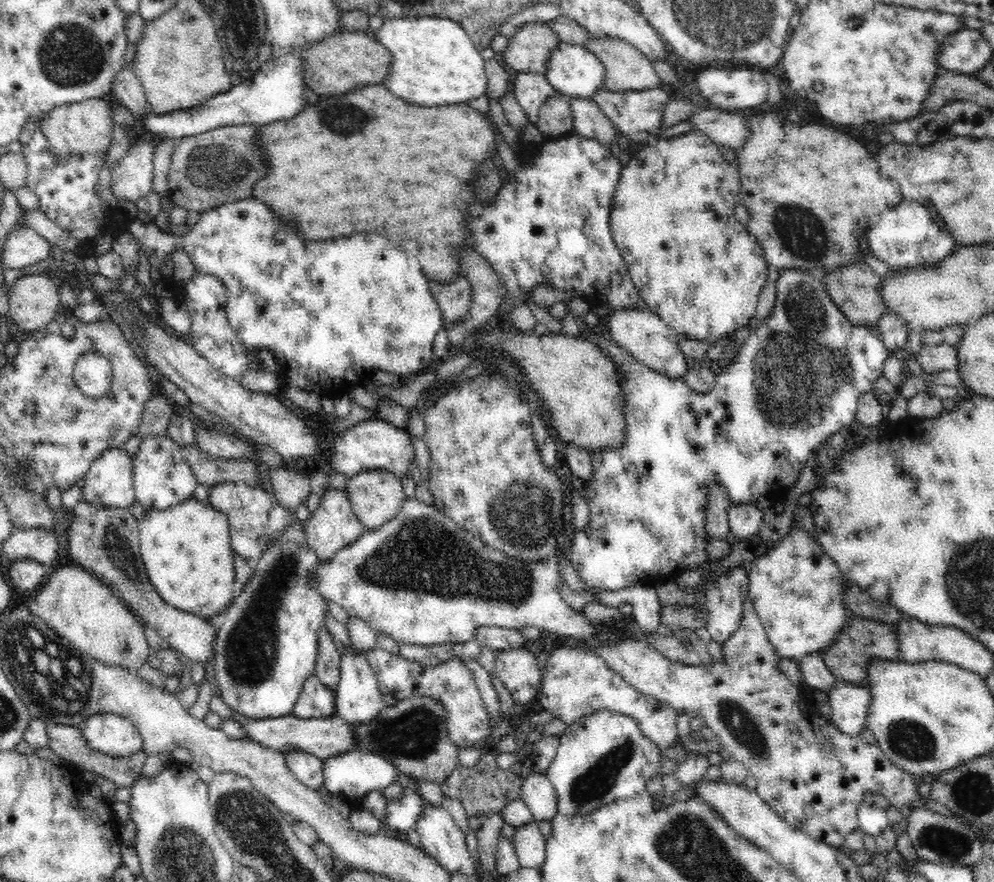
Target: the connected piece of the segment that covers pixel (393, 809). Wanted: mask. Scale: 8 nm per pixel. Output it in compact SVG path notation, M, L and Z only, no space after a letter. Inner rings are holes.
M404 788L400 798L387 804L382 822L383 828L390 832L397 831L397 834L398 832L407 833L415 828L416 821L425 804L426 801L416 793L415 788Z

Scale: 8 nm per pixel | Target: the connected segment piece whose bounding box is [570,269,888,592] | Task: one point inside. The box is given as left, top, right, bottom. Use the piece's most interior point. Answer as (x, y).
(796, 380)

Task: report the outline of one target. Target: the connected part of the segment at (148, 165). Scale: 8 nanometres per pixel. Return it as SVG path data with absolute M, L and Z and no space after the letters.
M139 139L111 171L110 190L116 198L136 203L152 193L154 149L158 139Z

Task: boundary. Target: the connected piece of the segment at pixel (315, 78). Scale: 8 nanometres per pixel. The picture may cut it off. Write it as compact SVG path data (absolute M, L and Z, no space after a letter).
M338 31L314 46L304 47L304 82L319 96L346 95L368 85L382 84L392 64L392 53L364 32Z

